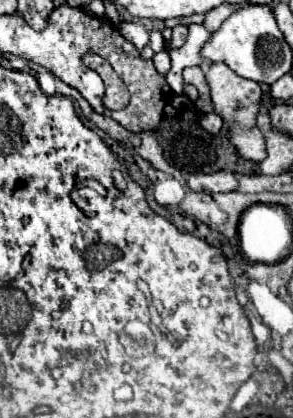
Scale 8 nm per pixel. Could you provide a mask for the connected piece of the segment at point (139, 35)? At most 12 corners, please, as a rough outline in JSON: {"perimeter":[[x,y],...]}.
{"perimeter":[[122,22],[118,26],[136,48],[148,44],[148,30],[142,24]]}

